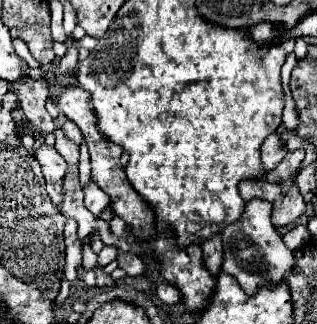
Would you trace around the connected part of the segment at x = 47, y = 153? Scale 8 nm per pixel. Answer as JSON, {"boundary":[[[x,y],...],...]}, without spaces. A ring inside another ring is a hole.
{"boundary":[[[44,143],[36,149],[34,157],[42,165],[42,173],[46,179],[46,193],[50,195],[52,203],[58,205],[62,201],[62,197],[60,197],[62,195],[62,179],[68,171],[68,165],[54,147],[48,147]]]}

